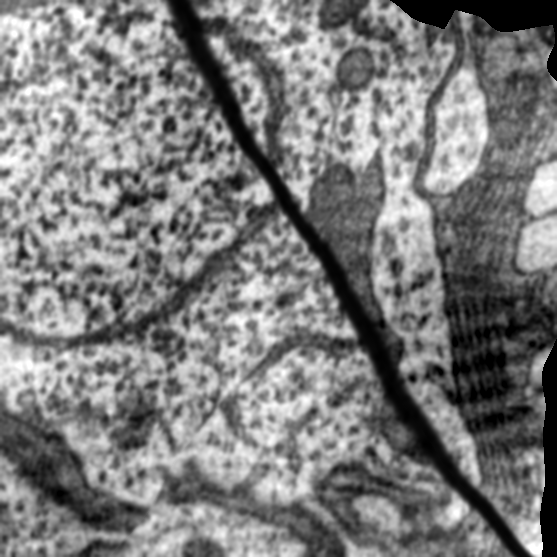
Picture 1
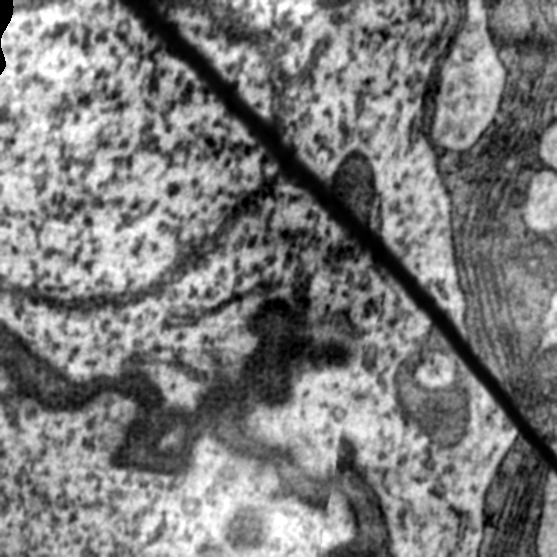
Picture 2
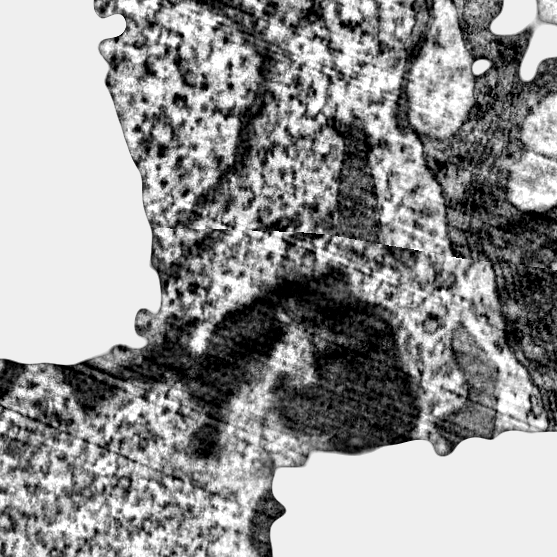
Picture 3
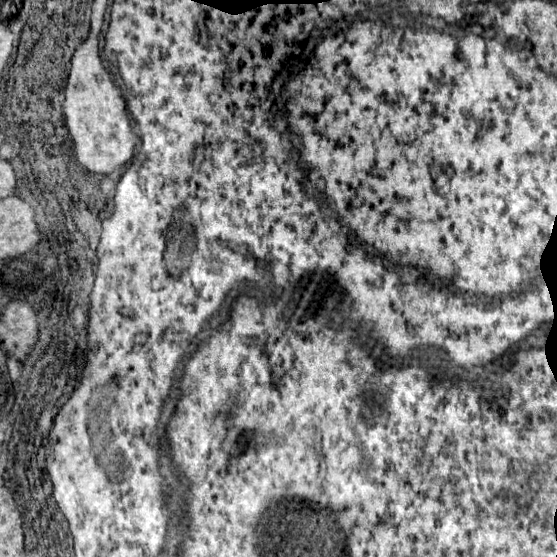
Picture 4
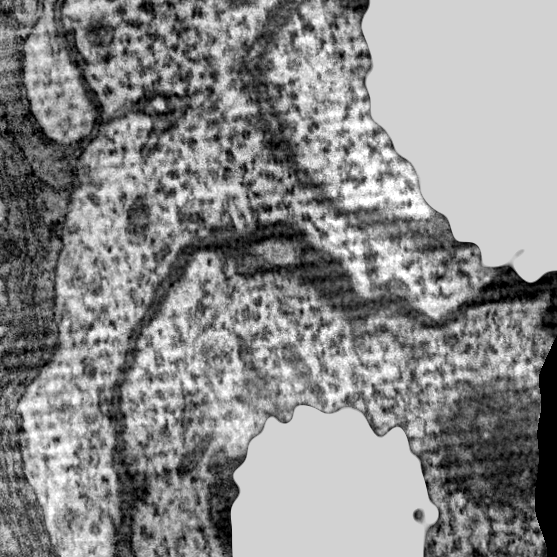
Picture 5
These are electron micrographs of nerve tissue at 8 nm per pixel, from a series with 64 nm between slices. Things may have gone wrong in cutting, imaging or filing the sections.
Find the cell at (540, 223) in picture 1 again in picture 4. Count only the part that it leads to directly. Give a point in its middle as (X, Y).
(5, 228)

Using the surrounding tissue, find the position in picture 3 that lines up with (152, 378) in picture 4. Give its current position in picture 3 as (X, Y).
(429, 348)

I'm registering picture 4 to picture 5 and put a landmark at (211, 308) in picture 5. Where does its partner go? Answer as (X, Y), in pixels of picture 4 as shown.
(251, 341)

